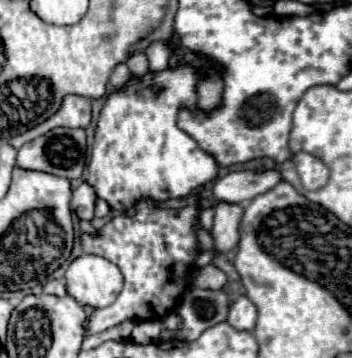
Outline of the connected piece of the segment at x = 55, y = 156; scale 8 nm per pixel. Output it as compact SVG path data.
M56 127L50 133L26 143L18 151L16 161L16 165L22 169L36 169L66 179L80 179L84 163L86 163L86 133L84 129L68 129L68 127Z

